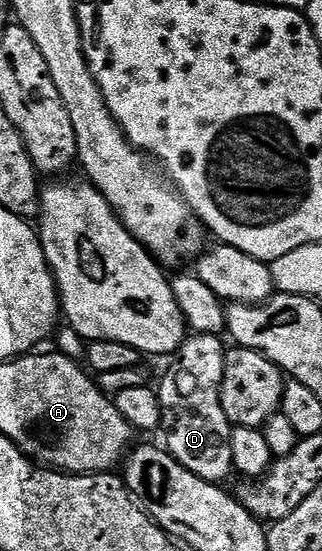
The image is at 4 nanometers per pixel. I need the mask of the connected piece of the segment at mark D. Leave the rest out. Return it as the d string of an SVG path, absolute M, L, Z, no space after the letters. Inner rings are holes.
M193 334L190 335L190 340L185 340L181 344L181 349L178 350L178 360L170 366L165 372L165 377L161 380L161 388L159 387L159 395L161 398L161 426L160 431L165 432L164 447L167 449L170 456L175 457L185 469L191 474L195 474L201 480L210 482L225 482L228 478L229 472L234 471L233 466L233 445L231 443L231 428L227 414L223 414L223 406L221 405L221 379L223 378L223 366L225 365L225 353L227 351L226 345L221 345L223 342L221 336L212 336L211 334Z

